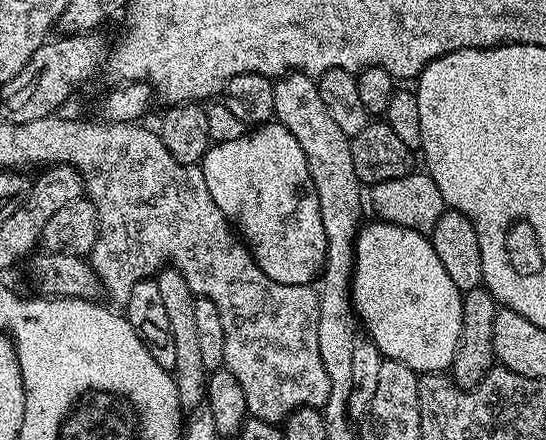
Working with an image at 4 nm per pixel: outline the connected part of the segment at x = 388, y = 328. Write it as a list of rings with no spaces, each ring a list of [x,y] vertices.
[[[374,222],[364,223],[355,239],[355,272],[351,275],[351,303],[356,317],[367,327],[366,335],[379,348],[382,357],[396,360],[417,374],[446,373],[457,354],[462,337],[462,302],[464,293],[453,286],[453,278],[441,266],[430,239],[417,230]]]

